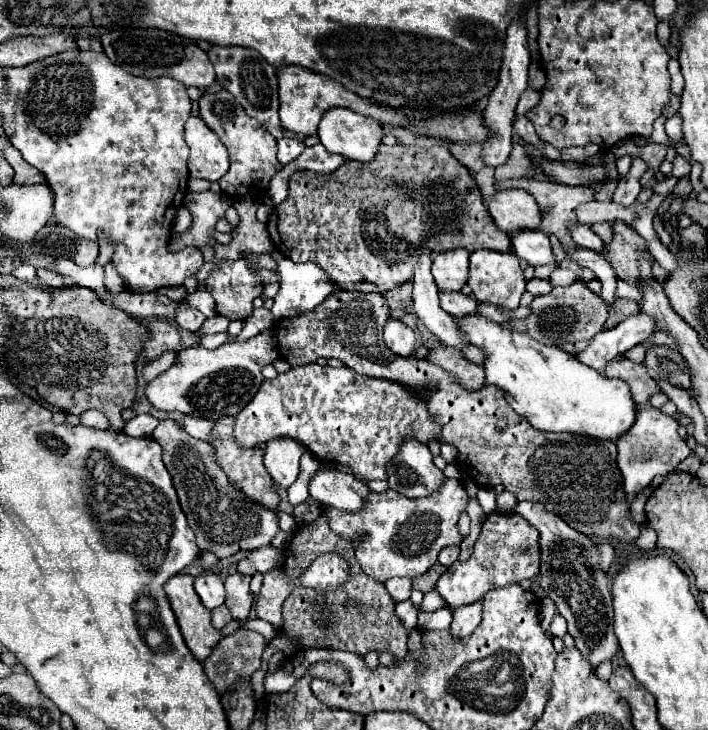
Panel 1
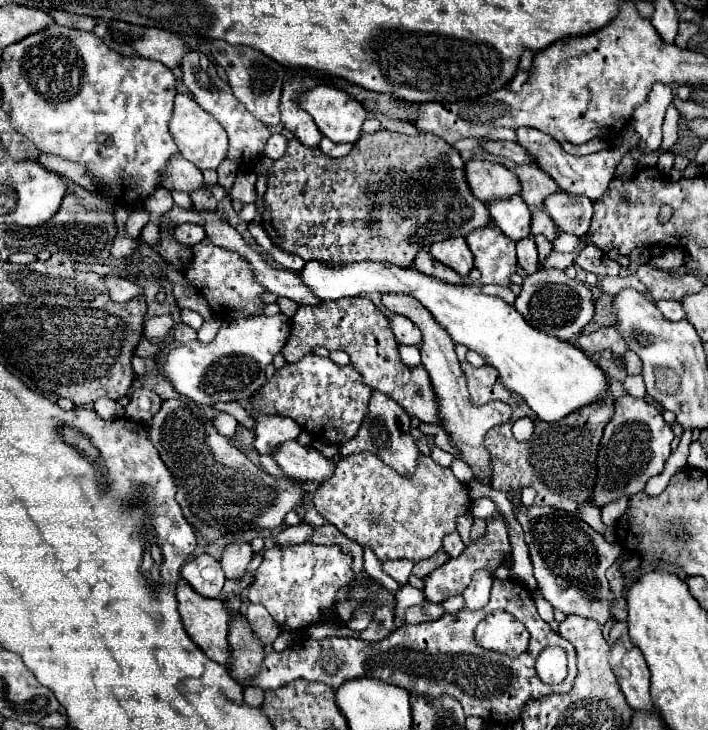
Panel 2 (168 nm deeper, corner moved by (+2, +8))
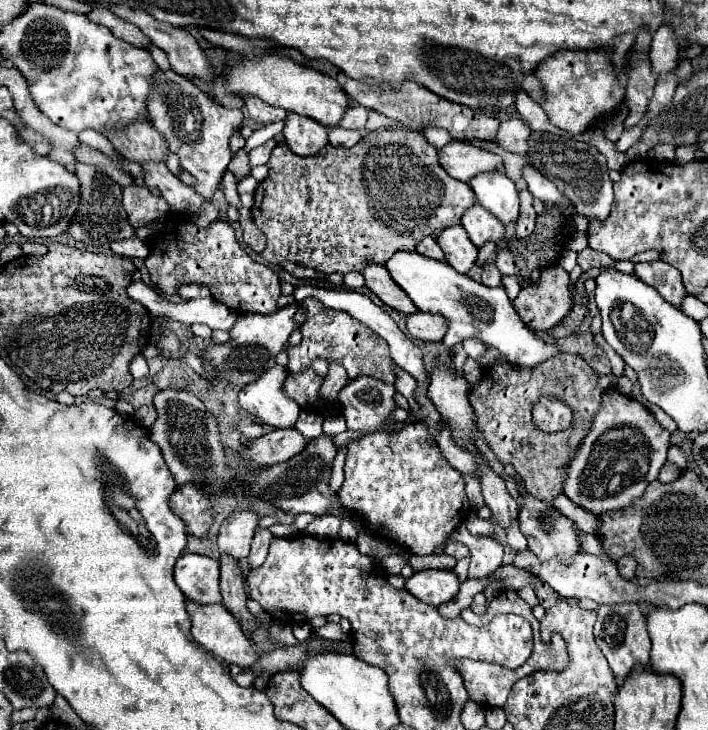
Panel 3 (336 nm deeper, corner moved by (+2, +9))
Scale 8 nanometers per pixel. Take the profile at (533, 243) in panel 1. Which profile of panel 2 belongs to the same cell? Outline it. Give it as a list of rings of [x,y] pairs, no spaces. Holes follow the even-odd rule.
[[[510,196],[504,200],[490,200],[488,212],[492,222],[514,242],[530,236],[530,210],[520,196]]]

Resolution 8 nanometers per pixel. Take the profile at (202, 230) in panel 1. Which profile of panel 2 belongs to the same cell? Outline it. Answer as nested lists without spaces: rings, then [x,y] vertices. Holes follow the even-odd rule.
[[[178,152],[172,156],[172,160],[168,160],[166,176],[162,184],[168,190],[174,188],[182,192],[192,192],[196,188],[204,188],[204,178],[202,178],[202,172]]]

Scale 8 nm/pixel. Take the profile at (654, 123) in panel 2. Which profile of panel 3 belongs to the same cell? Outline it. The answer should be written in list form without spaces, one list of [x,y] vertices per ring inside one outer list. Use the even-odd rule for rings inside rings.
[[[660,25],[656,29],[652,37],[650,63],[652,63],[652,73],[656,79],[672,73],[674,67],[678,65],[678,41],[670,25]]]

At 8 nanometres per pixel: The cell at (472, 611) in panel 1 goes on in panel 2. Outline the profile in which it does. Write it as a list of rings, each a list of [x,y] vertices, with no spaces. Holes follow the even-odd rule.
[[[476,570],[474,580],[470,582],[468,590],[462,594],[466,600],[466,608],[472,608],[472,610],[484,608],[484,604],[488,604],[488,598],[490,598],[490,588],[492,588],[492,572]]]

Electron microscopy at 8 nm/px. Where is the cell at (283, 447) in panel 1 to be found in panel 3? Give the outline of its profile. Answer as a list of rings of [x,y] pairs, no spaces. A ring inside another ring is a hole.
[[[274,365],[268,369],[256,383],[250,383],[240,391],[240,407],[256,421],[272,429],[294,427],[300,415],[300,407],[282,391],[282,381],[286,375],[286,367]]]

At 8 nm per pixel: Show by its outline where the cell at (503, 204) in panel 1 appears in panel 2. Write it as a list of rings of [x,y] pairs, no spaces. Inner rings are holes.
[[[466,160],[464,176],[472,194],[476,194],[476,198],[482,202],[520,194],[520,182],[516,180],[516,174],[490,160]]]

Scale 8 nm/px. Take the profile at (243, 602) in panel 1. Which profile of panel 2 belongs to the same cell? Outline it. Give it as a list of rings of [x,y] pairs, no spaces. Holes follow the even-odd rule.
[[[246,540],[230,542],[224,548],[222,558],[220,558],[220,564],[222,564],[226,578],[230,578],[230,580],[242,578],[246,574],[246,566],[252,560],[252,556],[254,556],[254,552],[252,552],[250,542],[246,542]]]

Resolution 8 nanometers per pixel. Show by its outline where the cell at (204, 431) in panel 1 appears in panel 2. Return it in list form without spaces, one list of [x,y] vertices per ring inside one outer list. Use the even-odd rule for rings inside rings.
[[[222,412],[218,418],[214,418],[214,426],[216,426],[216,430],[218,430],[222,436],[232,438],[232,436],[236,434],[236,426],[238,426],[238,422],[236,422],[234,416]]]

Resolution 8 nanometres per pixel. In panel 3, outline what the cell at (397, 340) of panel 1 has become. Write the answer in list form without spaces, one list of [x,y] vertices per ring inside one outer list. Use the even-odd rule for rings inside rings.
[[[416,313],[406,317],[406,329],[414,339],[420,341],[442,341],[446,323],[438,315],[428,315],[428,313]]]

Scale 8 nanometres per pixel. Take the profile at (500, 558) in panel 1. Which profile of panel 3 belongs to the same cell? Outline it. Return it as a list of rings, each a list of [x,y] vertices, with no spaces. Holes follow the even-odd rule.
[[[440,569],[414,573],[406,583],[406,589],[416,599],[422,599],[424,603],[434,607],[448,603],[458,593],[458,587],[460,587],[458,575],[454,571],[440,571]]]

